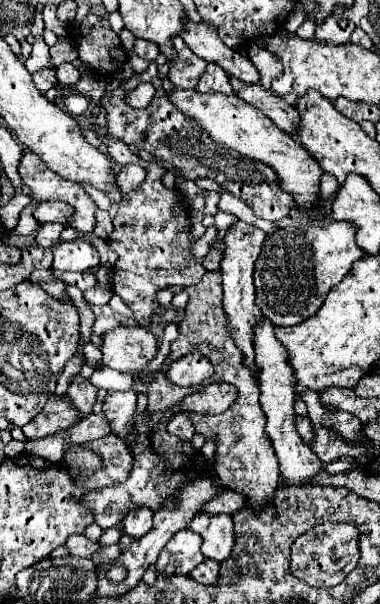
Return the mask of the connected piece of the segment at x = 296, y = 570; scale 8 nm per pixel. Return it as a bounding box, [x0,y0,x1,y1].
[291,524,359,588]

